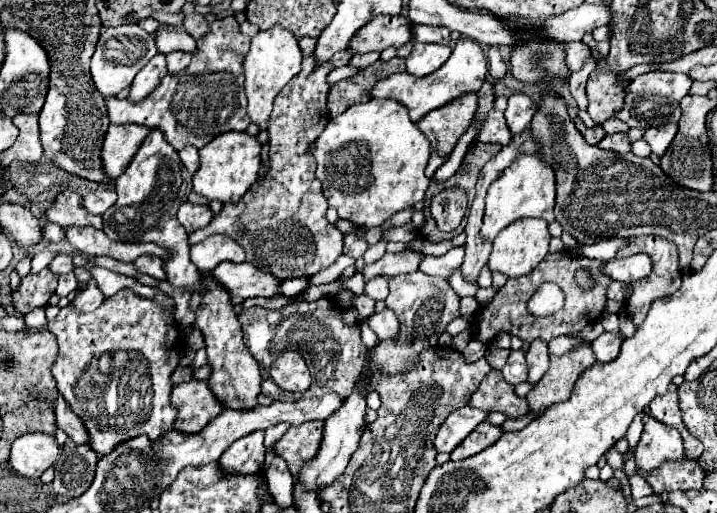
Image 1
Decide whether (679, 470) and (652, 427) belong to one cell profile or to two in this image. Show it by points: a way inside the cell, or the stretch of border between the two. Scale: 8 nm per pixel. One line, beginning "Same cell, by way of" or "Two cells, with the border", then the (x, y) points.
Two cells, with the border (637, 469), (643, 470), (644, 472), (653, 472), (656, 468), (659, 468), (664, 462), (668, 460), (683, 460), (685, 458)

